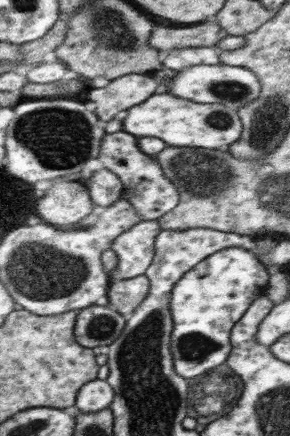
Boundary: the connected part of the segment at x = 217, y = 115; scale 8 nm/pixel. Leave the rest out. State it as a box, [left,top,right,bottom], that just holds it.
[122,92,242,149]

